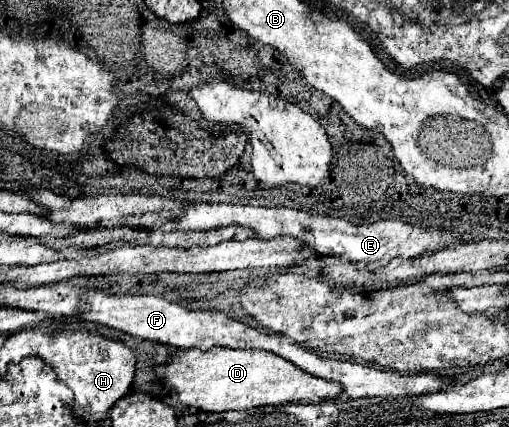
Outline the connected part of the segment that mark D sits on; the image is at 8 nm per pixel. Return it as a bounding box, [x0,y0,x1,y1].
[161,347,341,411]

